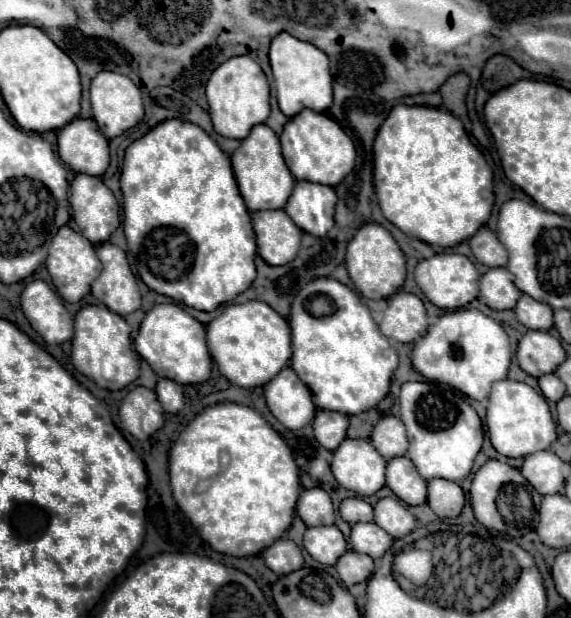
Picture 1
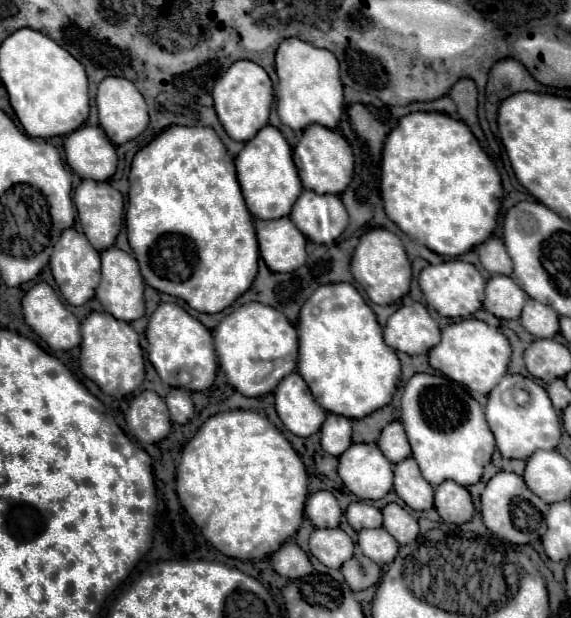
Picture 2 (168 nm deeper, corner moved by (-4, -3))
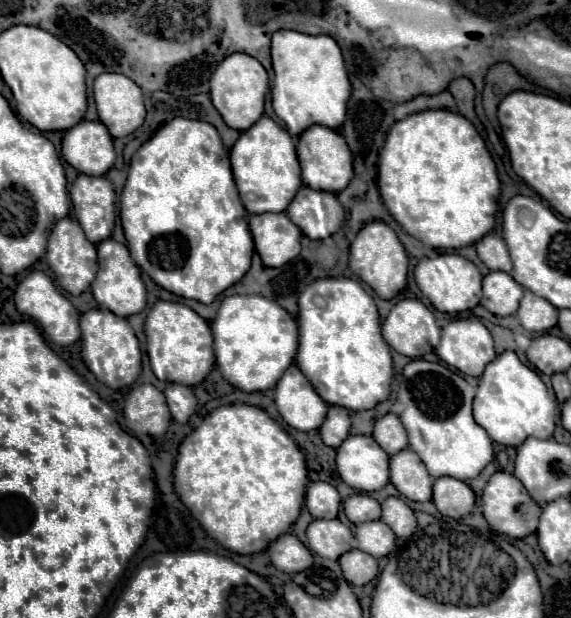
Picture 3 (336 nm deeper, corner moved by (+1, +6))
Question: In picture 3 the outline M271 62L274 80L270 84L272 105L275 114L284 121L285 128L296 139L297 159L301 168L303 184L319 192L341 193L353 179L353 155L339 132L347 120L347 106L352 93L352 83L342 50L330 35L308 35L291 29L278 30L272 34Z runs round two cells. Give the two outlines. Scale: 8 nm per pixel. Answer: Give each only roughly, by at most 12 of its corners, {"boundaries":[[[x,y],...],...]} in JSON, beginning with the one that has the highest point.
{"boundaries":[[[272,34],[275,114],[290,136],[339,130],[352,83],[330,35]],[[311,125],[296,139],[303,184],[341,193],[353,155],[339,130]]]}

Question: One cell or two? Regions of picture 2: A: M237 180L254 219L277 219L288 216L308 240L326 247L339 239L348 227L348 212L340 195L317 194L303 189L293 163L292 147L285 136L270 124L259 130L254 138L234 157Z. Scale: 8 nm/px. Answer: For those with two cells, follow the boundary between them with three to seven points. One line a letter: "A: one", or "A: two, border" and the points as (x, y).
A: two, border (304, 189), (295, 199), (288, 217)

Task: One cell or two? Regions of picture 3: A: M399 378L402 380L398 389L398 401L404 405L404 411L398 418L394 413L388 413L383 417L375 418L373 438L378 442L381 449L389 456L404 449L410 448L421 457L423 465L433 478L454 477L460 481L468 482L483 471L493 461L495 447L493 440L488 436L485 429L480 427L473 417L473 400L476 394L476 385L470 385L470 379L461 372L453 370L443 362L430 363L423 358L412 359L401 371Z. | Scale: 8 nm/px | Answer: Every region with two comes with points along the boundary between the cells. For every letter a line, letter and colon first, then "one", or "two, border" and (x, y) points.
A: two, border (399, 417), (406, 431), (409, 447)

